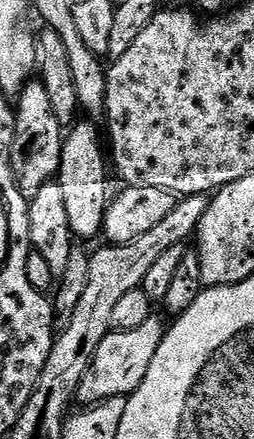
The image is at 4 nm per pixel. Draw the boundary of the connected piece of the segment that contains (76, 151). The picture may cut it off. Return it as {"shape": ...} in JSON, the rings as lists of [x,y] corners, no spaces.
{"shape":[[[91,120],[76,121],[75,125],[66,131],[61,148],[61,168],[57,181],[62,195],[65,196],[69,228],[76,239],[100,237],[109,201],[109,193],[107,194],[109,158],[105,153],[105,142],[100,129],[98,132],[94,125],[96,126],[96,123]]]}

